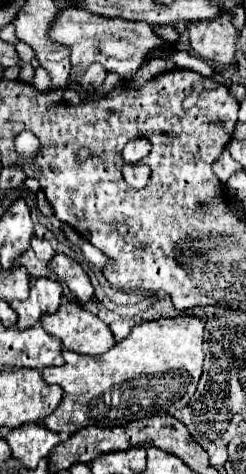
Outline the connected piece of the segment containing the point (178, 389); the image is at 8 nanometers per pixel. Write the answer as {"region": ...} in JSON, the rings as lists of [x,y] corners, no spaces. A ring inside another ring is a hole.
{"region":[[[180,315],[136,325],[126,339],[96,357],[84,357],[64,349],[64,365],[42,371],[44,381],[52,381],[64,389],[60,407],[44,419],[44,425],[50,431],[72,435],[88,425],[120,427],[148,415],[172,415],[178,407],[186,407],[196,391],[204,361],[202,339],[204,321],[200,317]]]}

